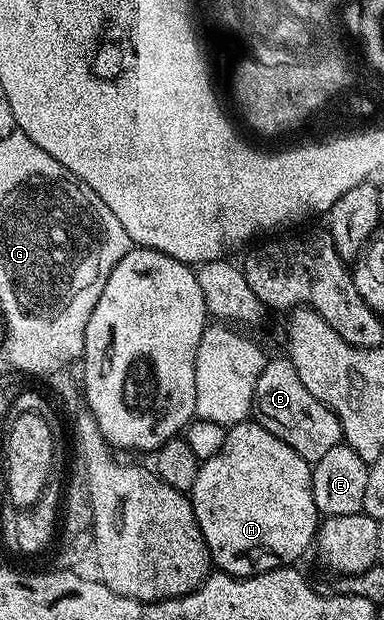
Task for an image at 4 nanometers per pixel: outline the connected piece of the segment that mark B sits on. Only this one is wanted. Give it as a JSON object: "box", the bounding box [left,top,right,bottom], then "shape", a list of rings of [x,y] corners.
{"box":[252,358,343,462],"shape":[[[287,358],[266,359],[263,374],[259,374],[259,382],[255,382],[252,415],[257,423],[271,430],[275,438],[283,438],[295,454],[310,462],[323,458],[327,450],[343,440],[339,418],[326,404],[319,402],[315,394],[308,392],[303,382],[299,382],[299,374],[295,374],[295,366]]]}

